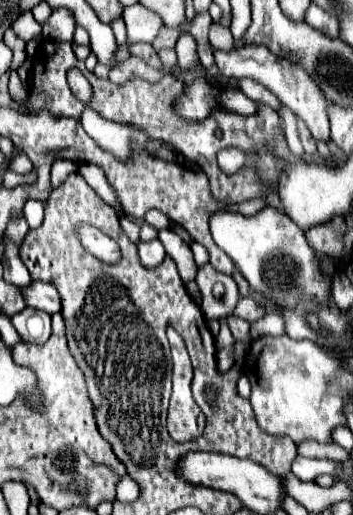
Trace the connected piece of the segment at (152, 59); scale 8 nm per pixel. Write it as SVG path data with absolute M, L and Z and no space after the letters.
M136 43L136 45L130 45L129 52L131 55L141 57L147 64L162 69L162 63L151 44Z

